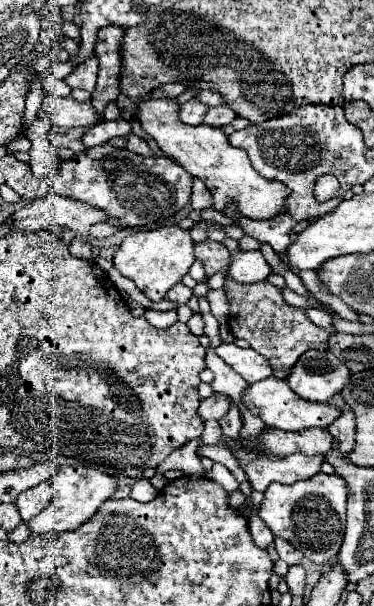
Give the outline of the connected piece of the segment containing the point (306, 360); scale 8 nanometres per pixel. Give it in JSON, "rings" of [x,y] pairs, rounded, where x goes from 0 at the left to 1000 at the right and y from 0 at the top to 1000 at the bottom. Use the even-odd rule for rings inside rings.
{"rings":[[[826,578],[783,604],[767,630],[816,660],[874,663],[912,650],[912,640],[933,630],[933,607],[901,594],[885,581]]]}

